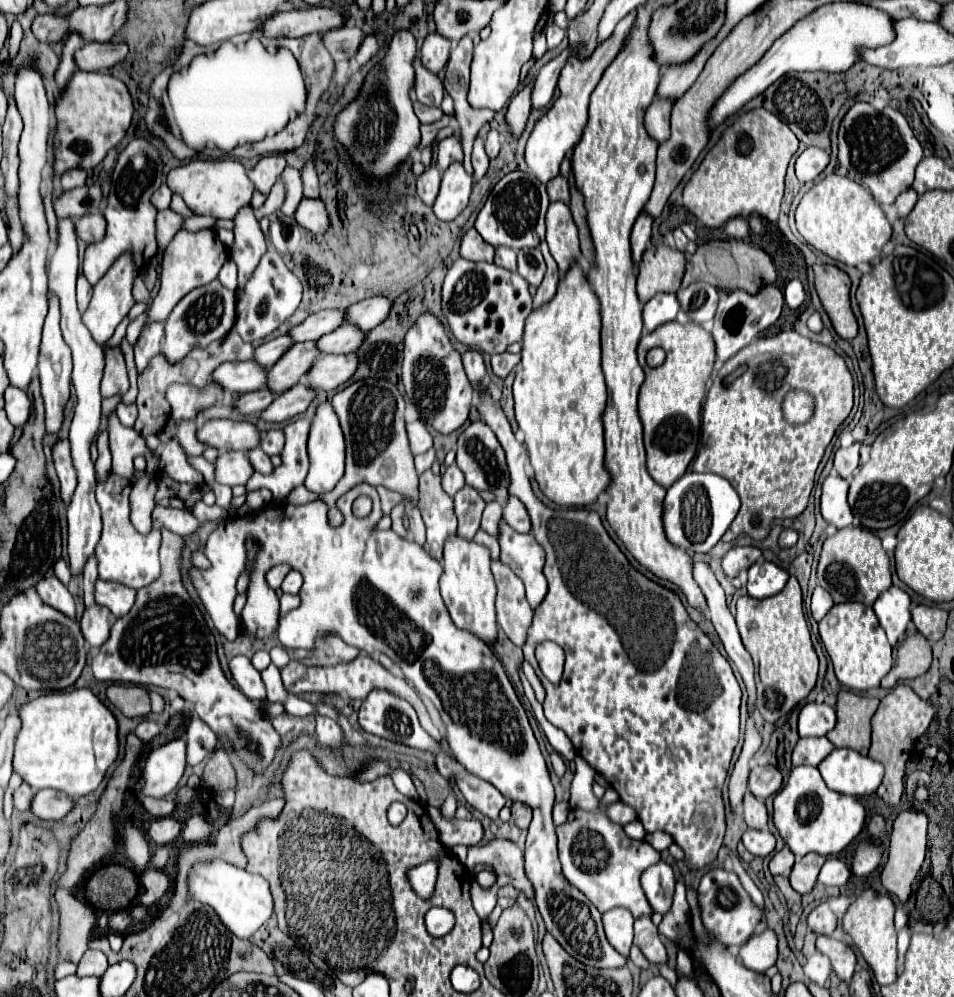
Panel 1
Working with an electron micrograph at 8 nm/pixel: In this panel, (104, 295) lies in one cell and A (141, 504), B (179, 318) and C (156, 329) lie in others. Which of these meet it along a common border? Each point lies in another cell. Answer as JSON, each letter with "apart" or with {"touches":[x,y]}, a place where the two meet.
{"A":"apart","B":"apart","C":"apart"}

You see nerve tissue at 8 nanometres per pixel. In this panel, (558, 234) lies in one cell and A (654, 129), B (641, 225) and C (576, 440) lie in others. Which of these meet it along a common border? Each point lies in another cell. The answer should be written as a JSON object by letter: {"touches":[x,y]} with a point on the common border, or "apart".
{"A":"apart","B":"apart","C":{"touches":[569,266]}}

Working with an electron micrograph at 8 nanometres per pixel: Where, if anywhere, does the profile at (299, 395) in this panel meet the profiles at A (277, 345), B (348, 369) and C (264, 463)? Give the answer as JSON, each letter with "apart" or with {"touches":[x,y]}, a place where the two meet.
{"A":"apart","B":{"touches":[309,386]},"C":"apart"}

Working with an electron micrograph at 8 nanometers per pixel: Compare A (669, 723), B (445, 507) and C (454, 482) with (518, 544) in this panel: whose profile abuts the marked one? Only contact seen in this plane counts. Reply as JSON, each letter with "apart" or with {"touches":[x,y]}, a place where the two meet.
{"A":{"touches":[543,567]},"B":"apart","C":"apart"}

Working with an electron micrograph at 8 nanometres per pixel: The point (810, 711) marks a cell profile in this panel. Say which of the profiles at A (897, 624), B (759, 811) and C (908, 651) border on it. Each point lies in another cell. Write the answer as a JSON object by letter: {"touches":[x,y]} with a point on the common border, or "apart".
{"A":"apart","B":"apart","C":"apart"}

